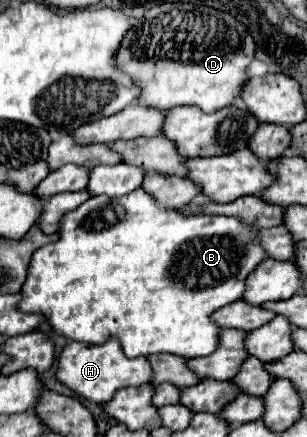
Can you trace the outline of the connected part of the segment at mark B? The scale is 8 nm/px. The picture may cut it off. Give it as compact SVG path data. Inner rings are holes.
M144 189L124 197L90 197L60 219L58 241L40 247L32 255L18 309L42 313L46 323L70 341L102 345L114 337L120 341L126 357L152 353L172 353L186 359L206 357L216 349L220 333L210 315L238 301L248 273L266 259L256 233L256 227L244 225L236 217L184 217L178 209L160 209Z

